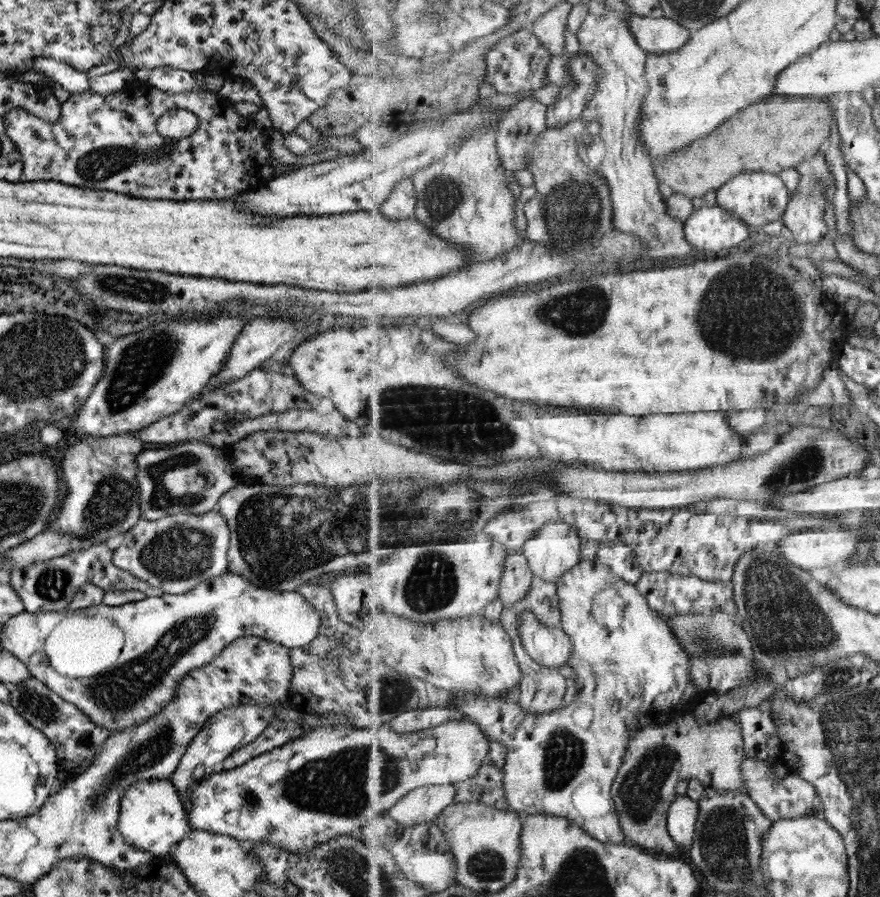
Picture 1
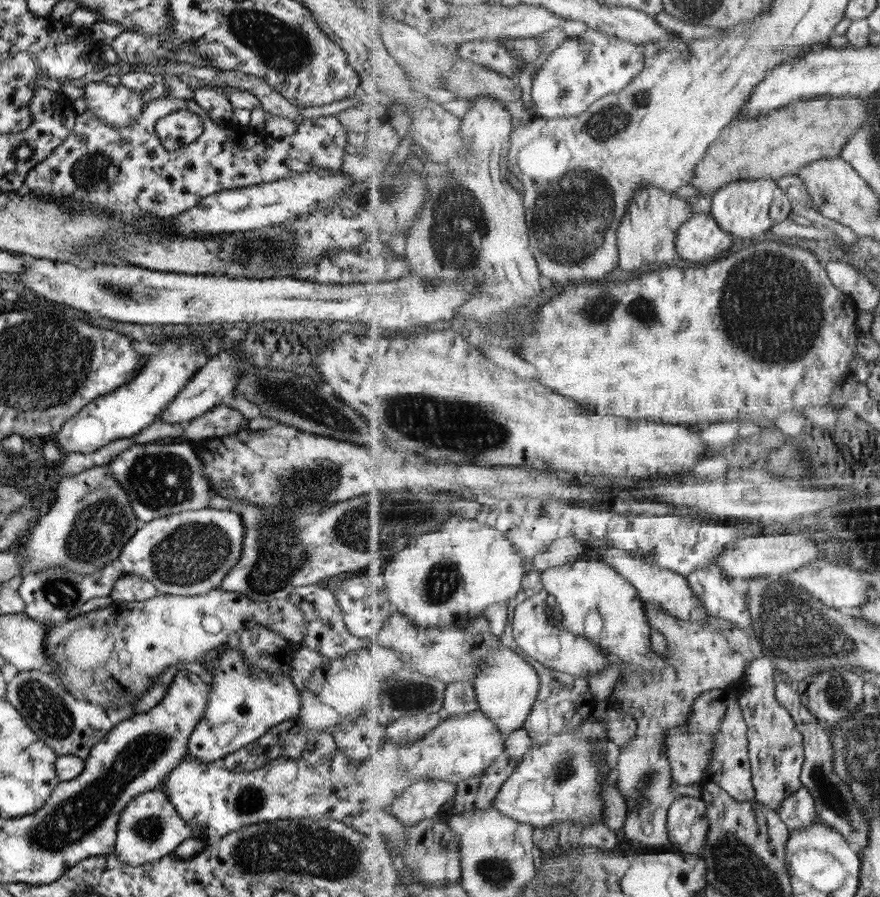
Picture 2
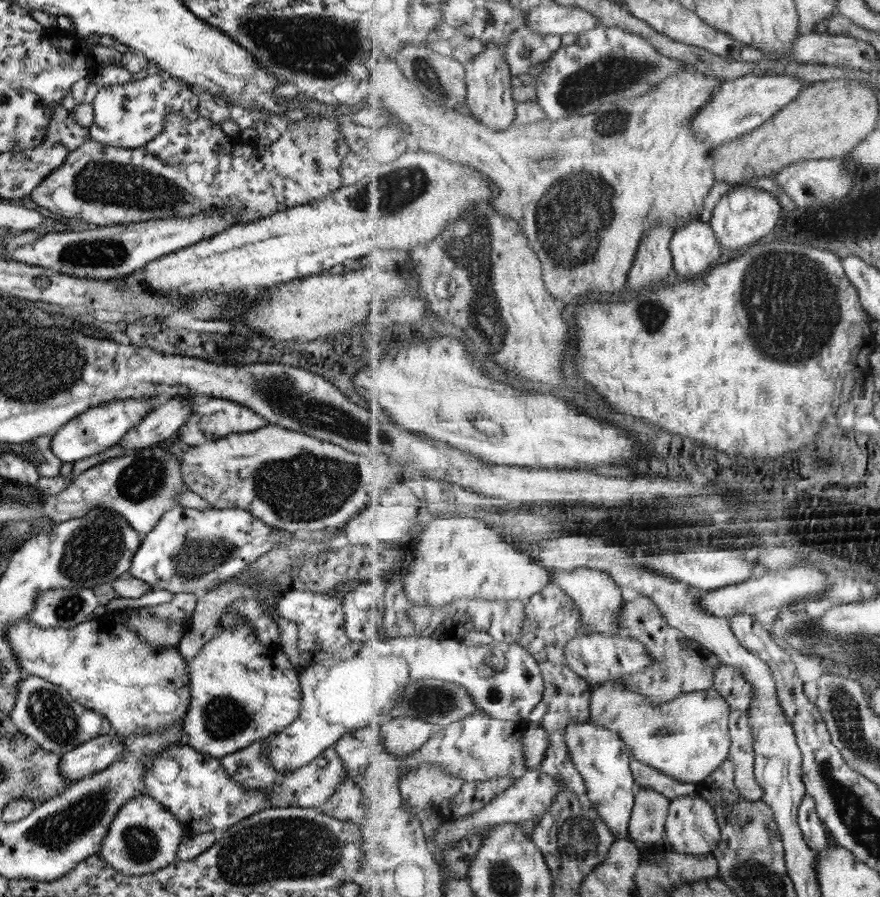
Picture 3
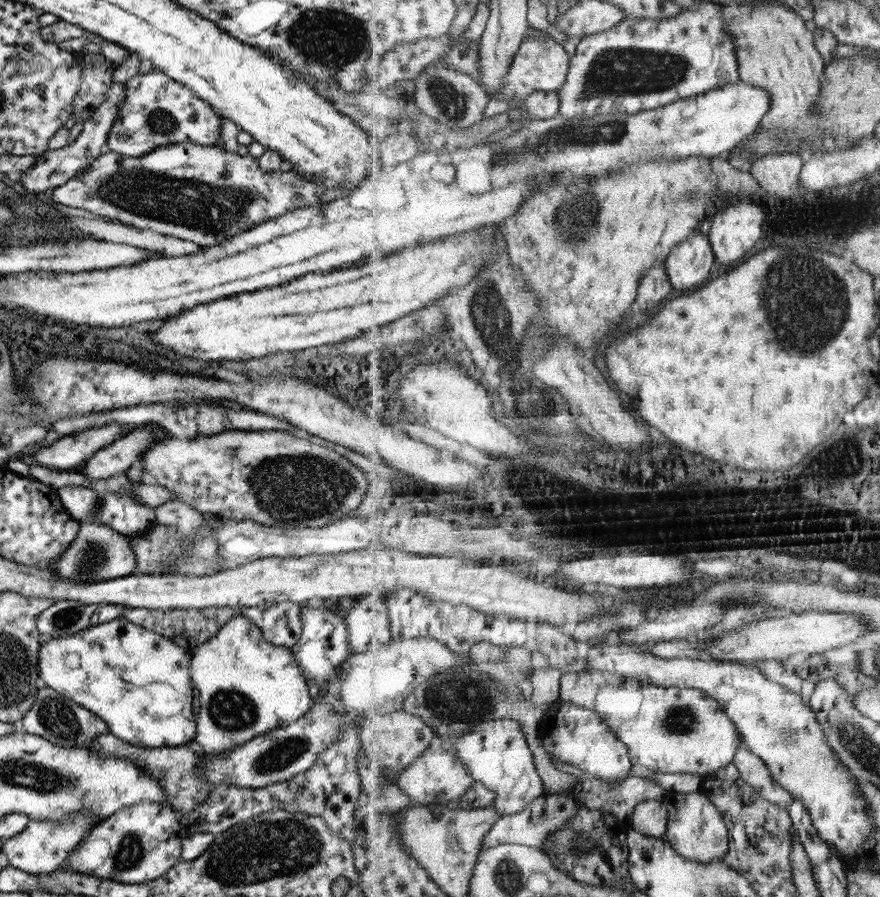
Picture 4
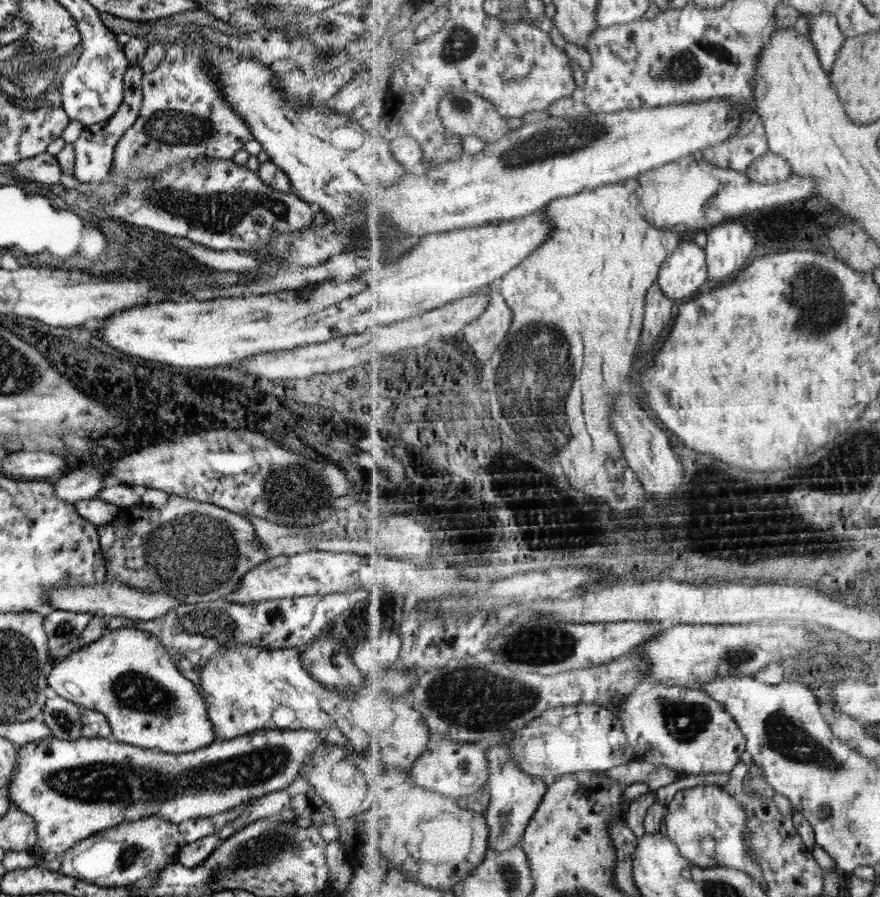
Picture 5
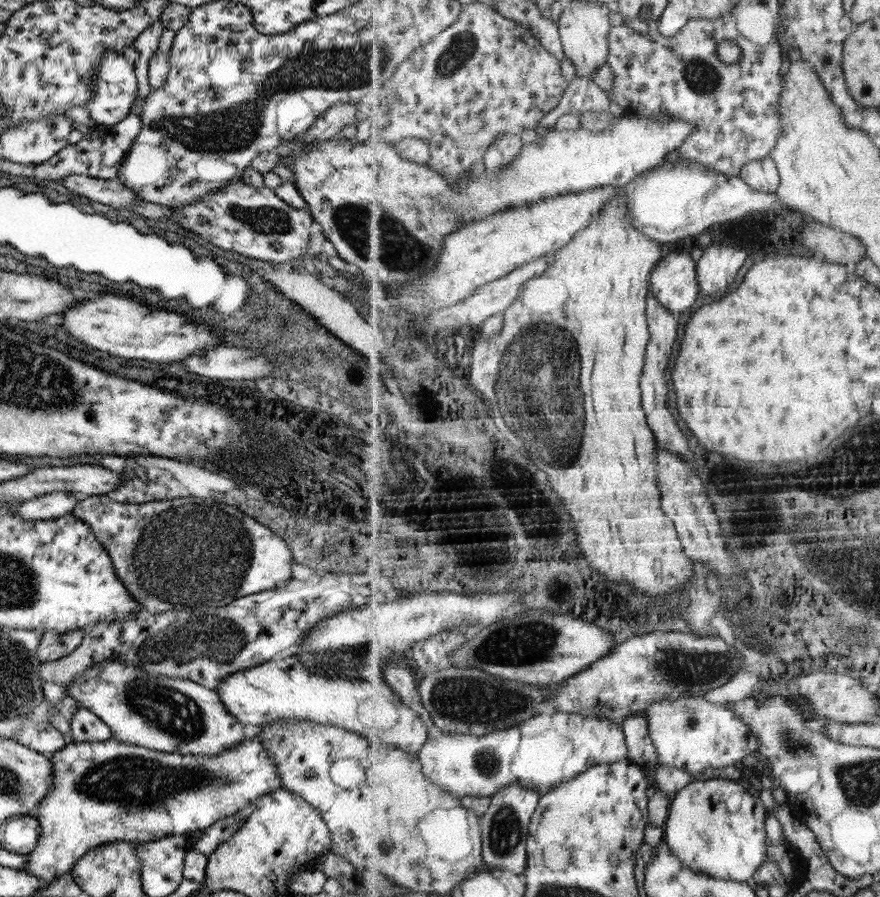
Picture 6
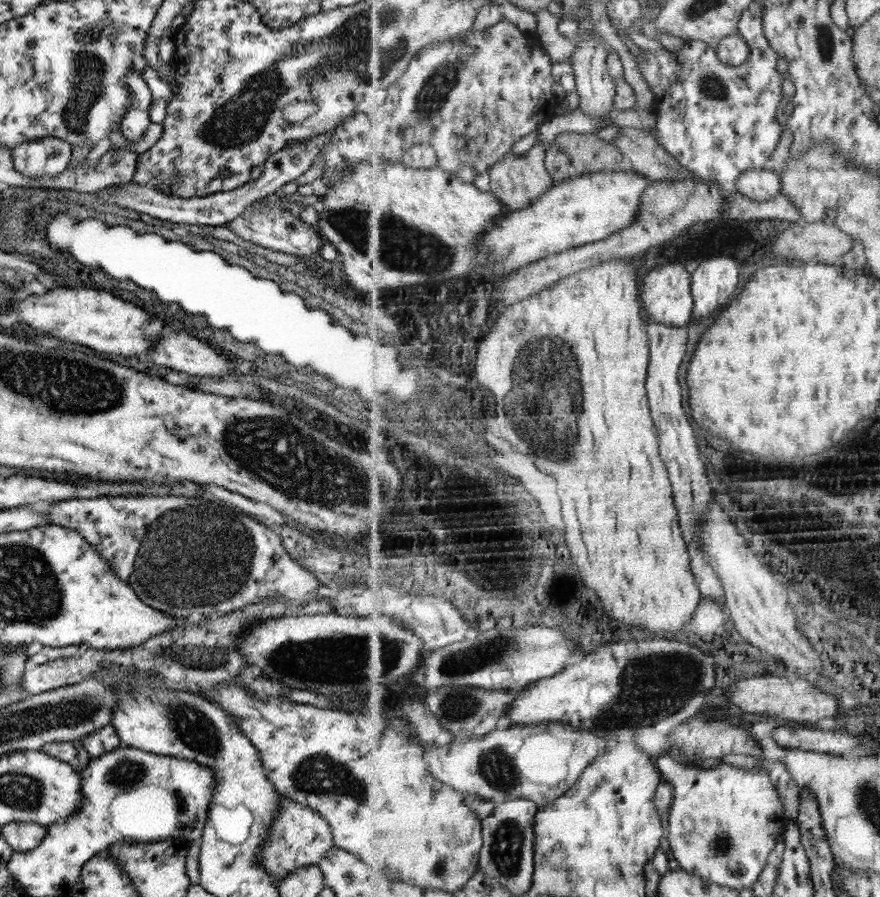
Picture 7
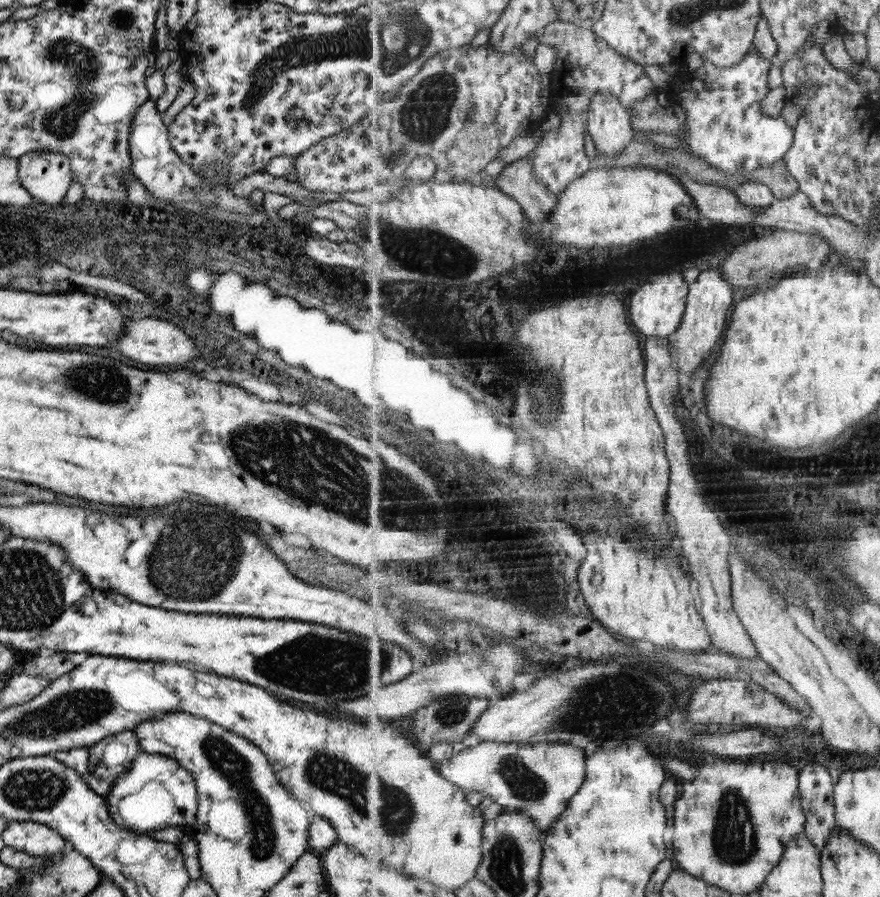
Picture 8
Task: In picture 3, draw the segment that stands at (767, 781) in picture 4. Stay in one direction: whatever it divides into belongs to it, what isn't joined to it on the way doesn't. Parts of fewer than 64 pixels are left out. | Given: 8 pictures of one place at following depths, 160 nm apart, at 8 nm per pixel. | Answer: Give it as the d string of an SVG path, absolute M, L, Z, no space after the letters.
M741 710L729 712L729 736L731 748L729 758L736 768L735 785L747 800L762 801L765 788L761 787L756 777L755 739L750 717Z

